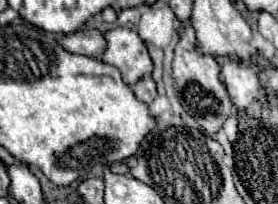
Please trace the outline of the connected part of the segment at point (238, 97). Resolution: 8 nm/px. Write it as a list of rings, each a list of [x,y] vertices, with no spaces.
[[[225,61],[221,67],[221,81],[237,111],[245,111],[259,95],[257,67],[239,67],[235,61]]]

